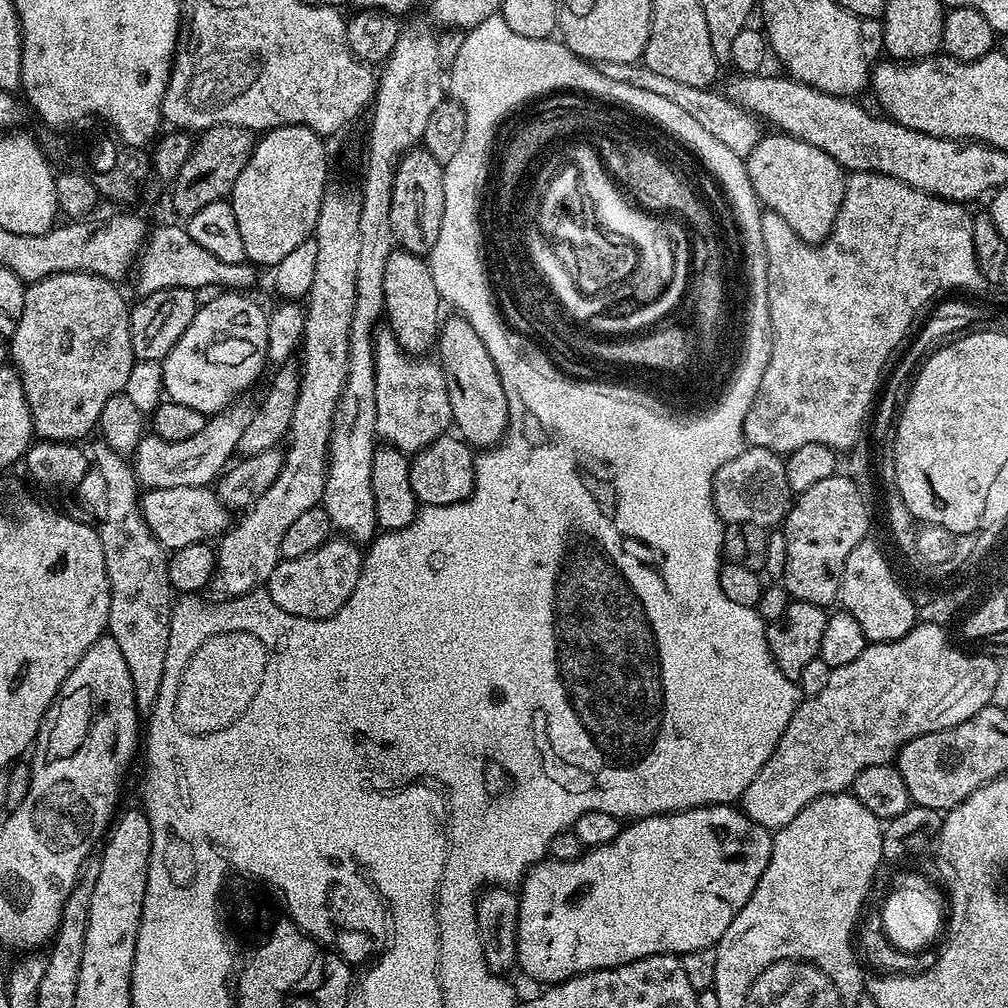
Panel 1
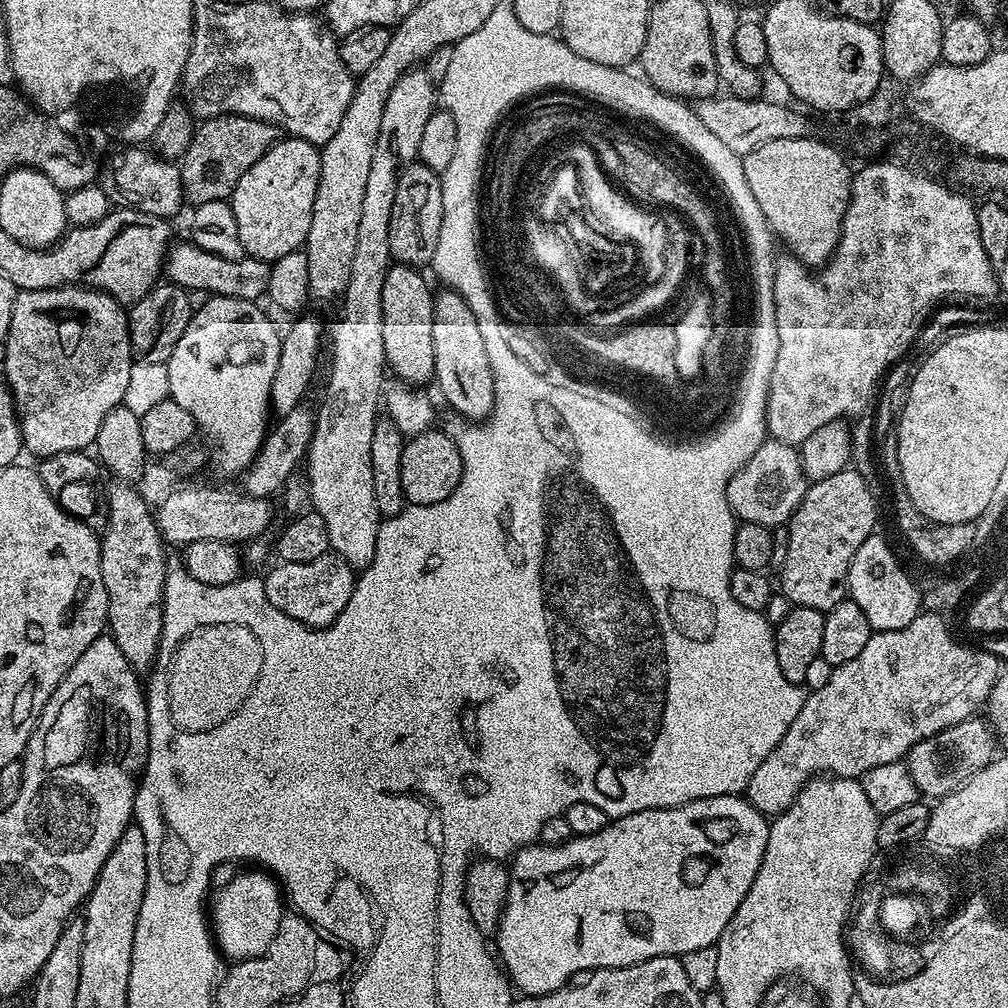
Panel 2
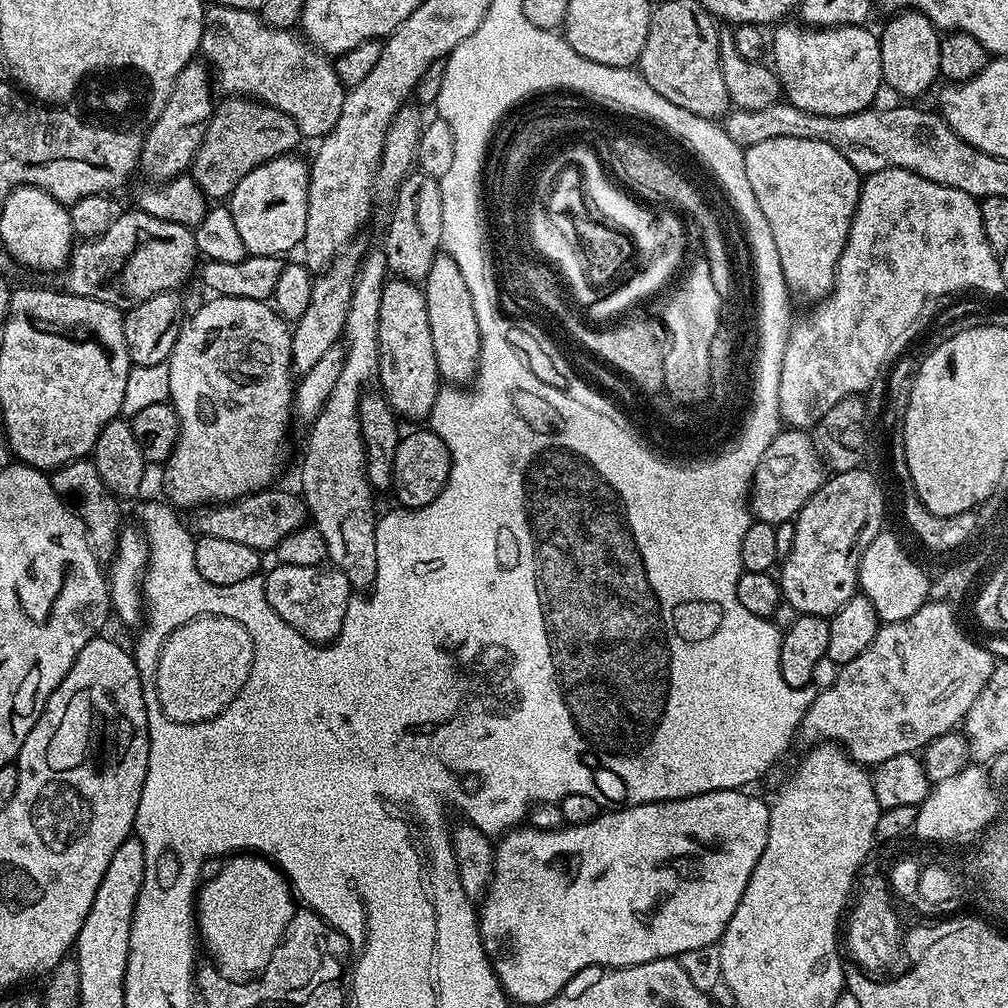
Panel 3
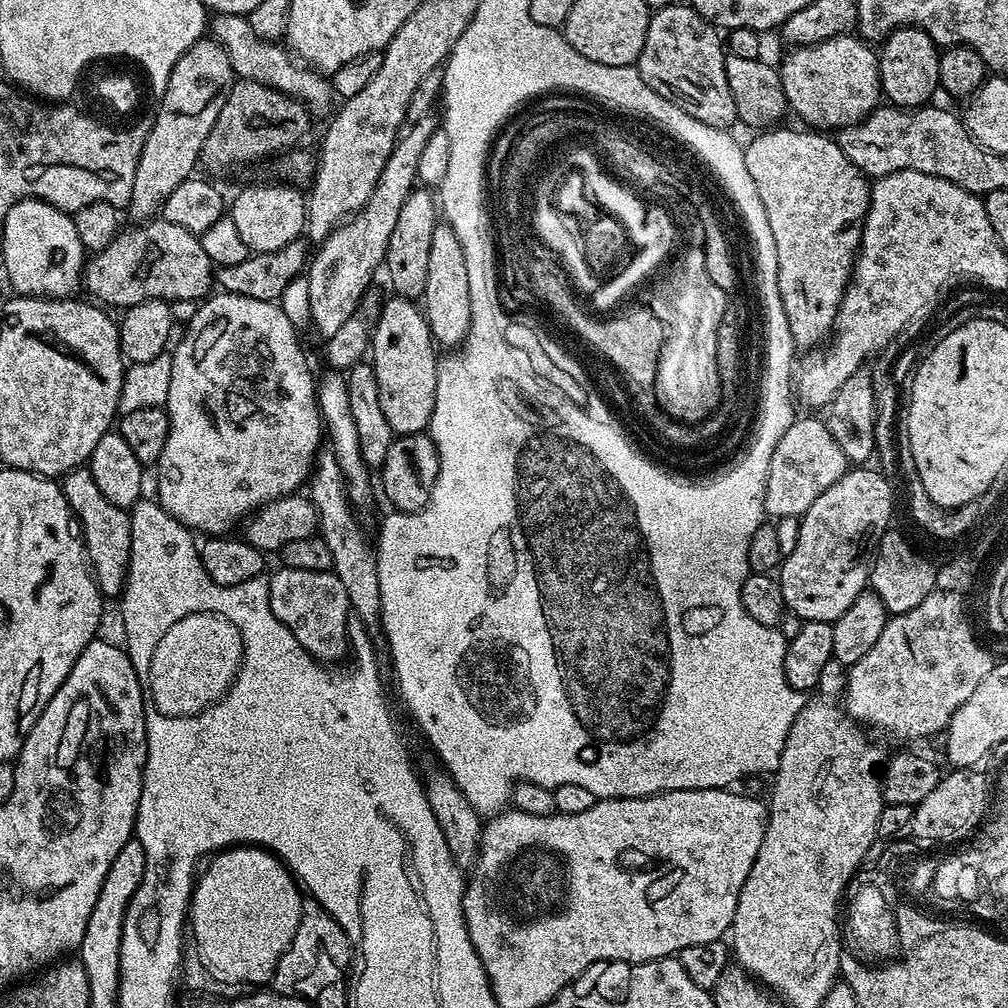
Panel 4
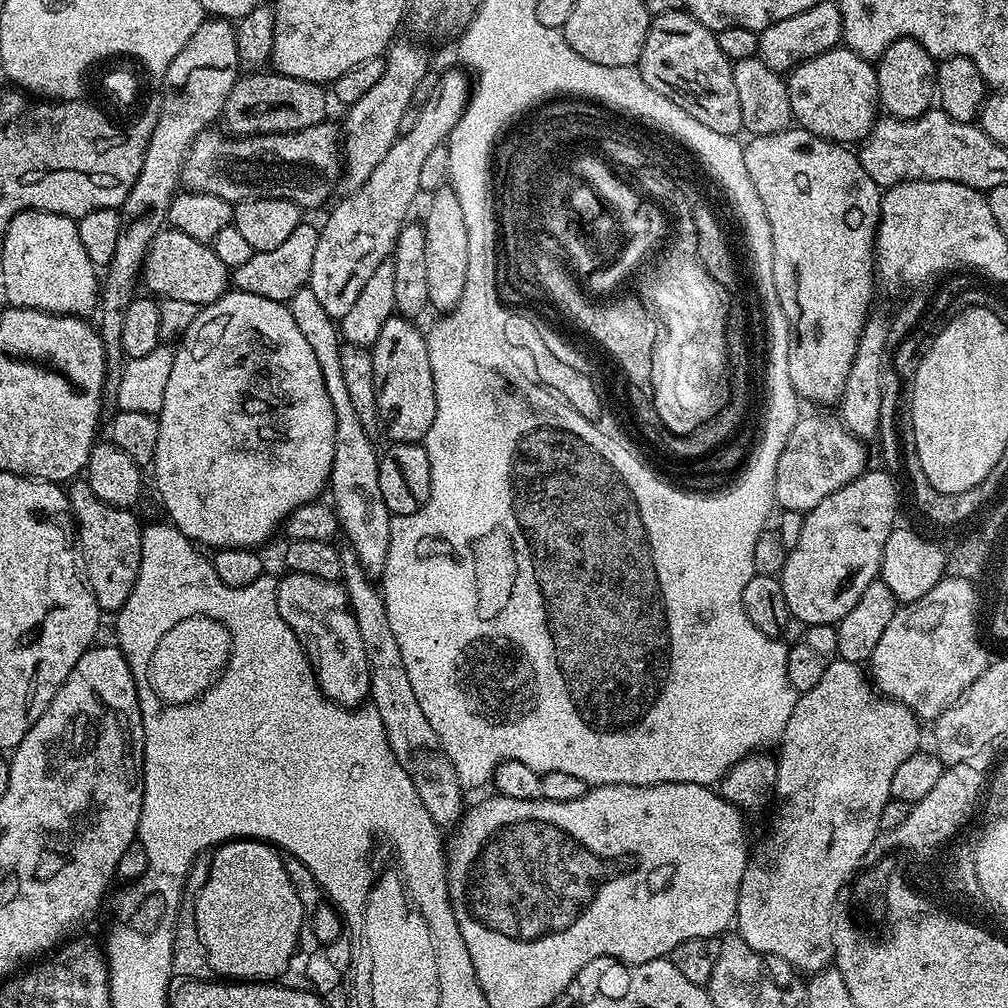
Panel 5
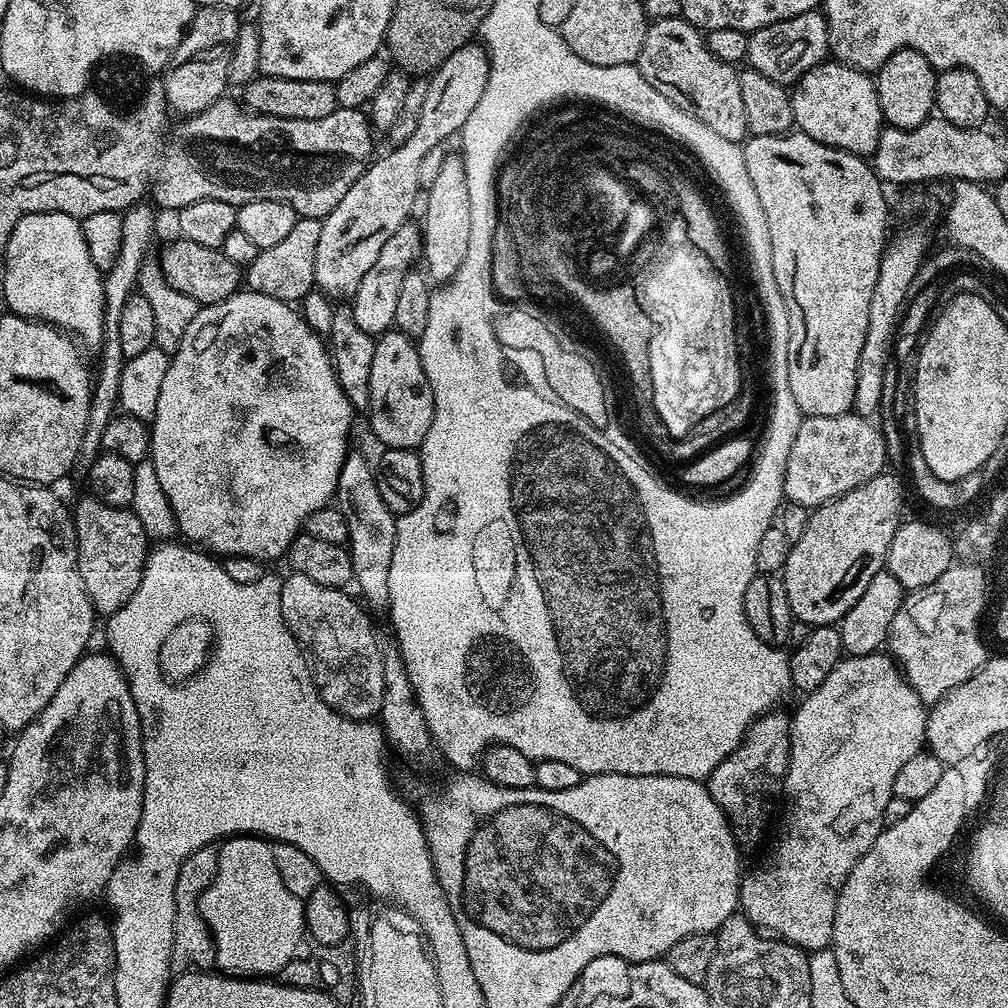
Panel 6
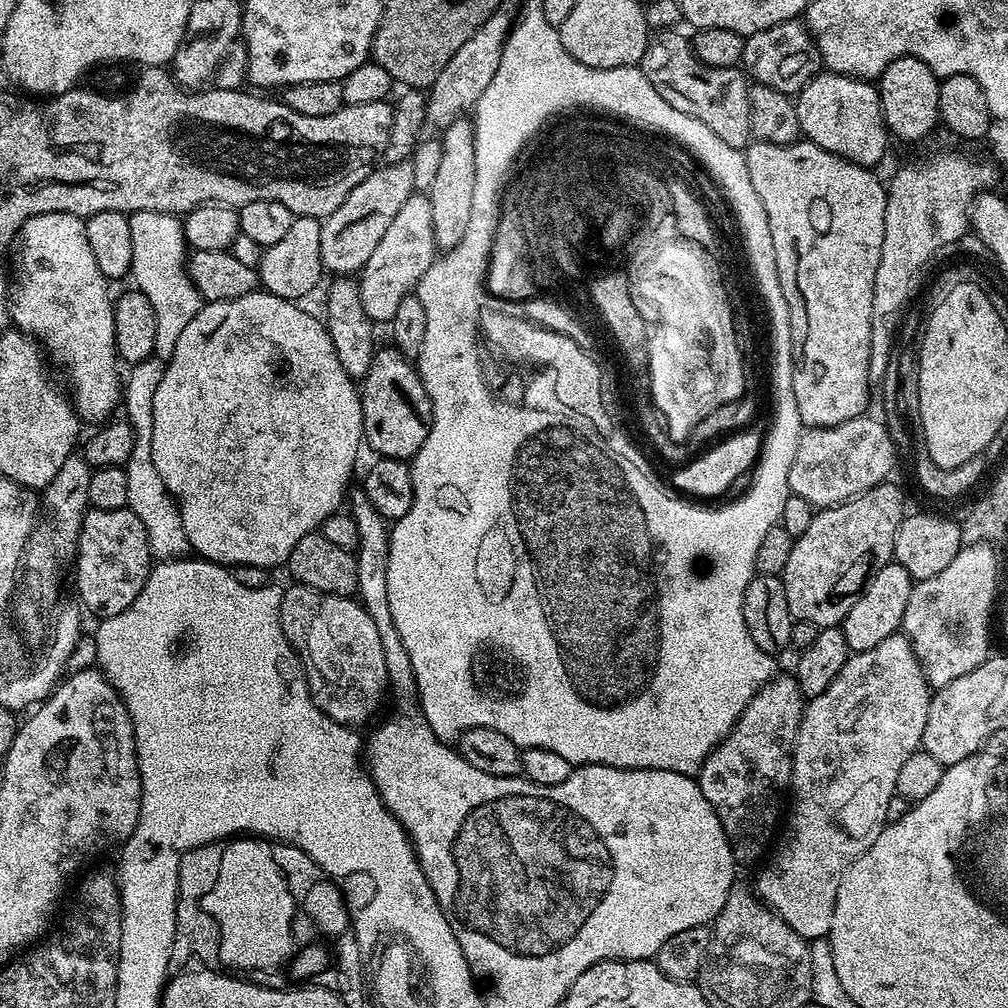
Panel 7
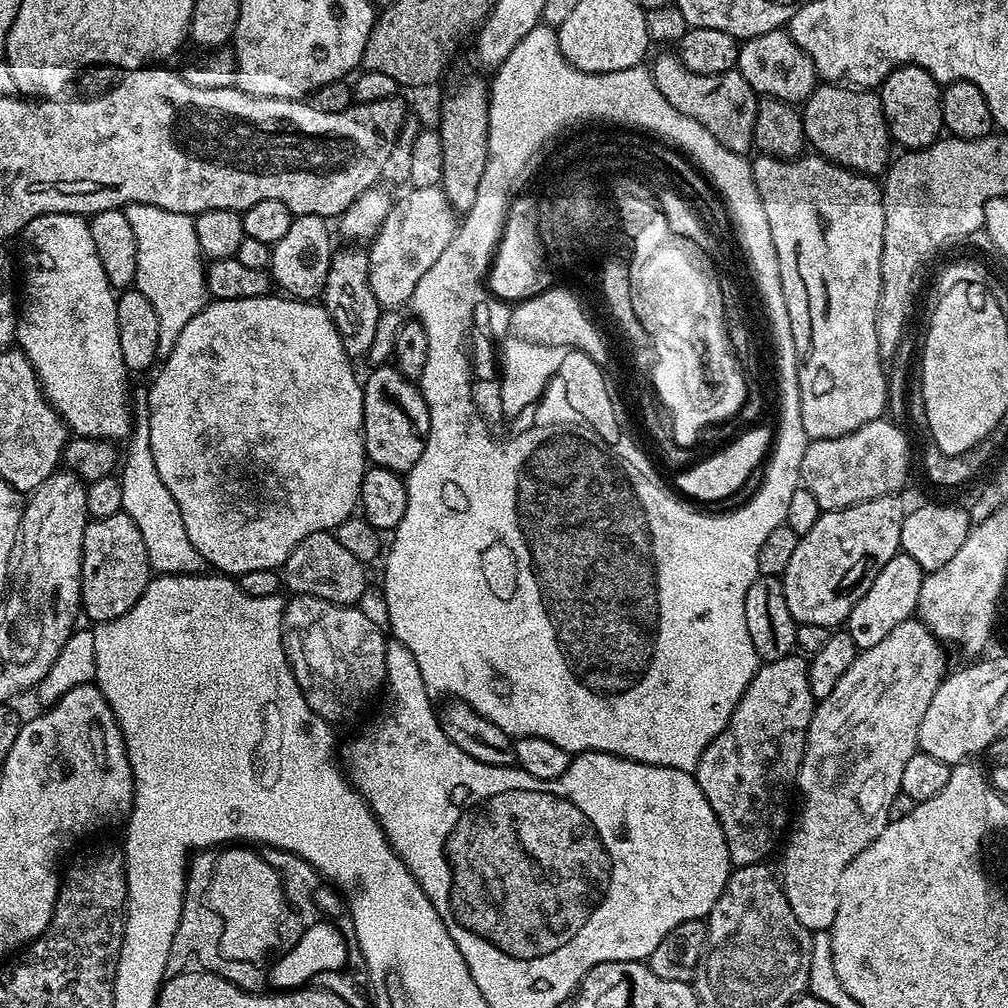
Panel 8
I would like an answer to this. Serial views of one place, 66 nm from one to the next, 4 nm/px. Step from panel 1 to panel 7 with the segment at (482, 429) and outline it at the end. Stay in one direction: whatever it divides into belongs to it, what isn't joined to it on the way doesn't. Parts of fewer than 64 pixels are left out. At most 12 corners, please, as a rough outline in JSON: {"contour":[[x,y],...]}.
{"contour":[[472,120],[443,129],[426,189],[437,249],[462,242],[474,194]]}

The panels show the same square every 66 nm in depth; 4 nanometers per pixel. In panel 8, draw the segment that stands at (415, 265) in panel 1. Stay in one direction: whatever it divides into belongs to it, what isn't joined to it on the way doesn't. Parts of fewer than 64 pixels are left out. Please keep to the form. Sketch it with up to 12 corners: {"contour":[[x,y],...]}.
{"contour":[[384,362],[362,380],[364,455],[406,474],[430,414],[419,387]]}

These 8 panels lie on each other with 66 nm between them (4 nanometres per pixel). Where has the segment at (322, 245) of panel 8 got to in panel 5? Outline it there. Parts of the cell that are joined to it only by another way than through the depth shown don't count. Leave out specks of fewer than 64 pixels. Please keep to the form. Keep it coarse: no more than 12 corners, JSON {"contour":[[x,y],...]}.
{"contour":[[301,222],[231,269],[231,287],[279,304],[308,286],[320,228]]}

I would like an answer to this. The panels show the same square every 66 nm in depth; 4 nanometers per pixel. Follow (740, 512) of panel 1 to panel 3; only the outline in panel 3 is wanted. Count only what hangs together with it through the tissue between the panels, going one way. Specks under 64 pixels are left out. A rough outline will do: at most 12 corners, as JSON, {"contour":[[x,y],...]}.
{"contour":[[781,430],[752,476],[756,520],[791,521],[826,479],[804,430]]}

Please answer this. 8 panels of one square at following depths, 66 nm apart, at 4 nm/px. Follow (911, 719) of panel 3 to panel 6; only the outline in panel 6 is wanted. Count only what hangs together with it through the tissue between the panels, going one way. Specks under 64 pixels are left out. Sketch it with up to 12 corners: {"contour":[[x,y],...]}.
{"contour":[[980,572],[905,595],[886,648],[925,705],[984,665]]}

